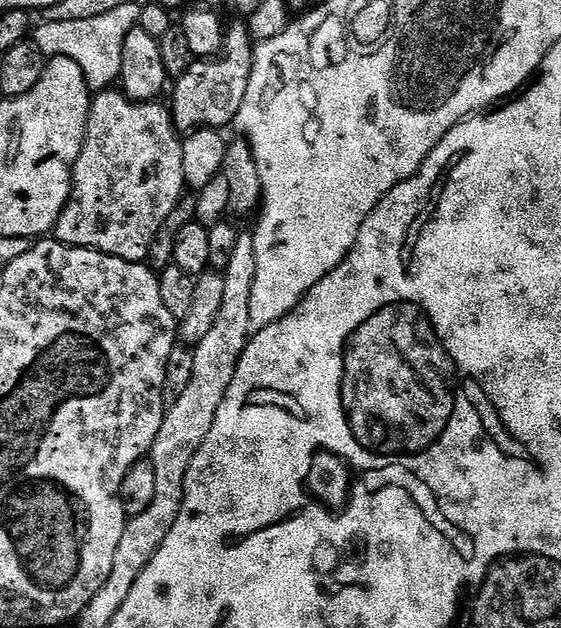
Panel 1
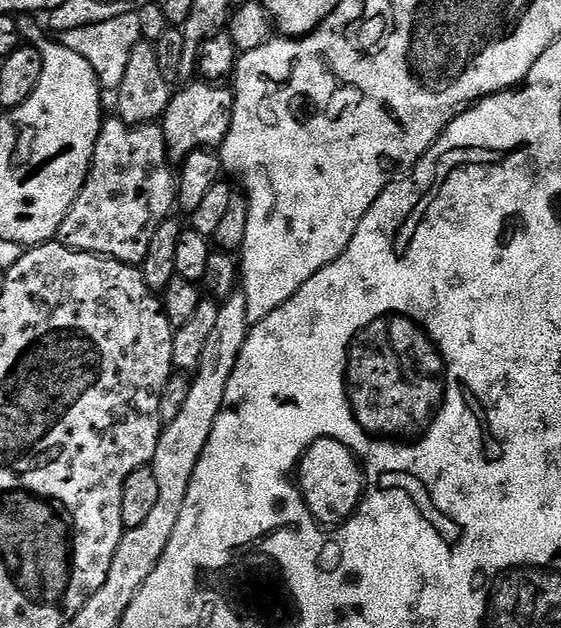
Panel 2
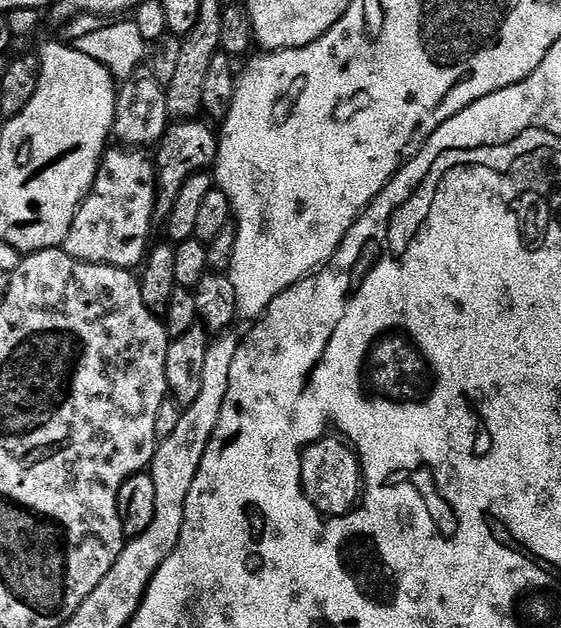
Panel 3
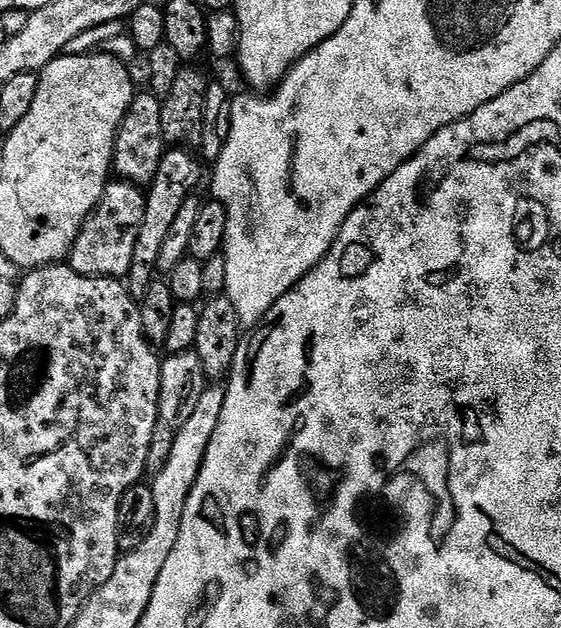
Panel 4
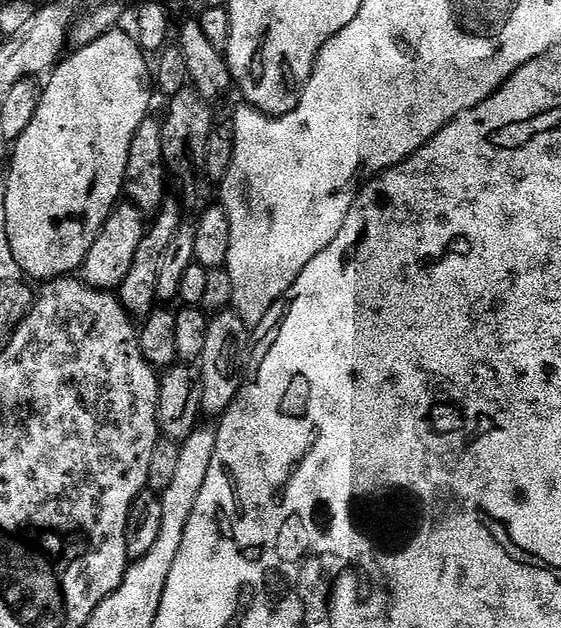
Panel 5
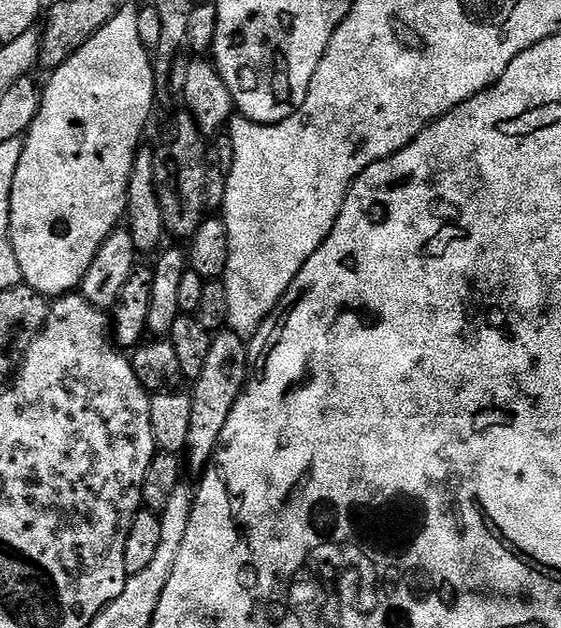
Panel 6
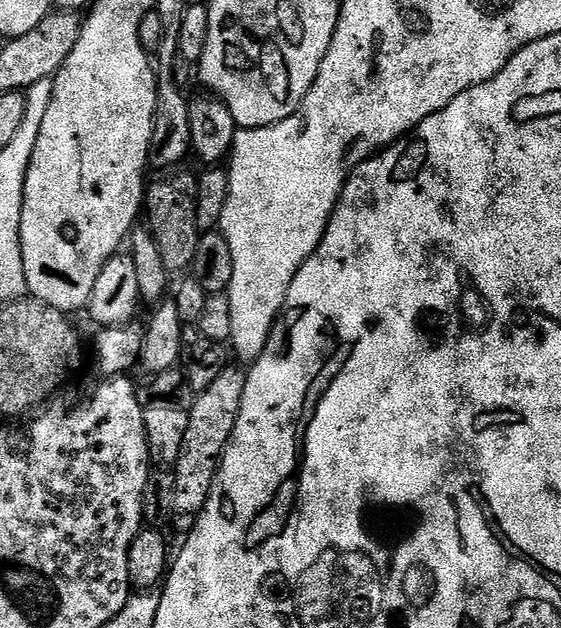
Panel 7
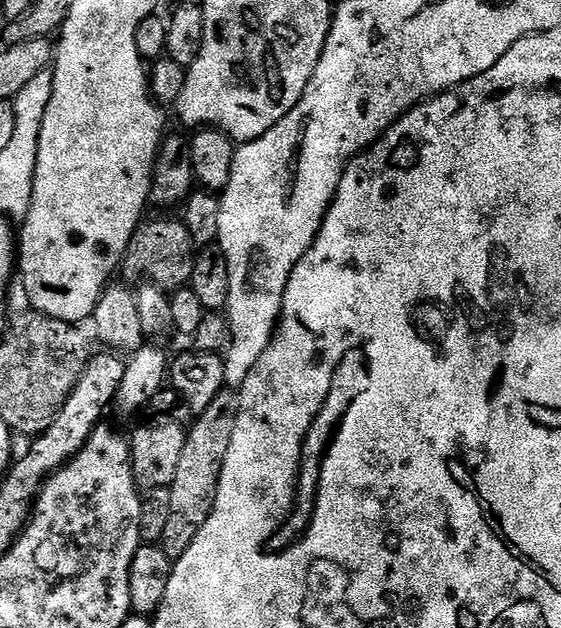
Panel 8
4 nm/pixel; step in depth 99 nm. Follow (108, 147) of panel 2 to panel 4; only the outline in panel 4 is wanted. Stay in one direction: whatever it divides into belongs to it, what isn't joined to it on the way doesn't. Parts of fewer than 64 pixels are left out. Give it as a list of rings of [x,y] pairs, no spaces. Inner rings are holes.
[[[113,179],[74,242],[70,267],[83,276],[127,277],[130,262],[134,262],[134,245],[138,243],[138,234],[145,219],[145,189],[131,180]]]

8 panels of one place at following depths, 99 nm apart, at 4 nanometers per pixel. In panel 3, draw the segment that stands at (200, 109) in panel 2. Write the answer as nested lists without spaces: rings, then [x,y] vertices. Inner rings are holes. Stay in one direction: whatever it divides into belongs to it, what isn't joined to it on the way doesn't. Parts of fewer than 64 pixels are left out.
[[[200,118],[176,120],[169,123],[166,134],[154,148],[154,163],[156,166],[156,214],[155,219],[167,221],[178,202],[178,192],[186,186],[196,172],[211,169],[218,158],[220,136],[212,128],[211,123]]]

